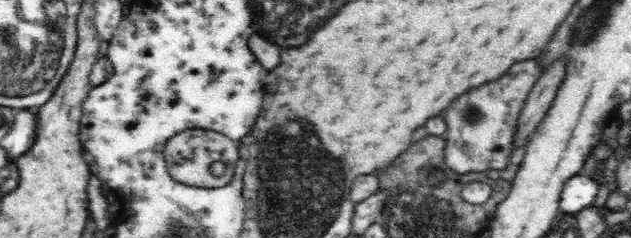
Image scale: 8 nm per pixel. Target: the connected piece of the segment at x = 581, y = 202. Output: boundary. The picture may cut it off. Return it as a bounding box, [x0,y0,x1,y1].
[559,173,599,213]

